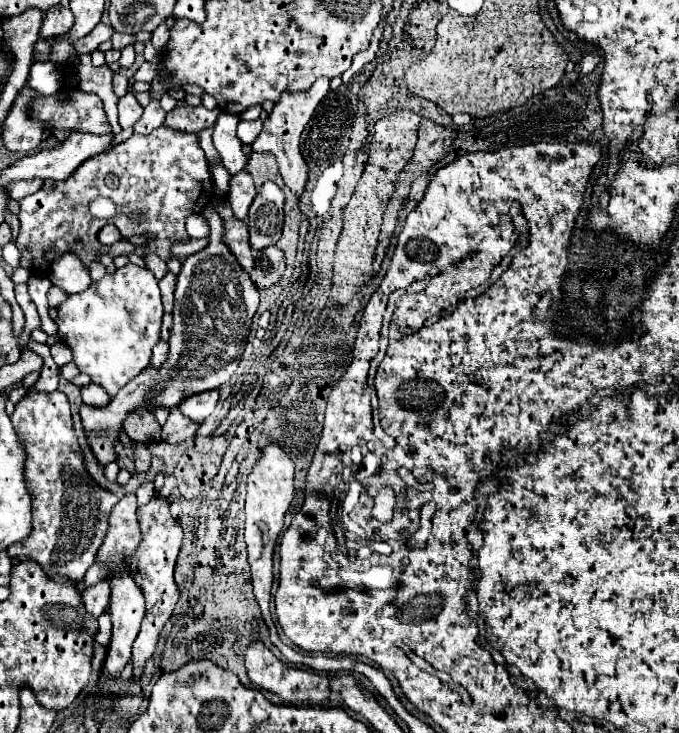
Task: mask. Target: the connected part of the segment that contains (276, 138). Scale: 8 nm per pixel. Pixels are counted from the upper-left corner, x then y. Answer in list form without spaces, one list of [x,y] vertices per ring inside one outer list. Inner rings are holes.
[[[323,77],[319,81],[313,83],[313,87],[309,91],[303,93],[291,93],[291,91],[283,91],[281,99],[275,103],[273,111],[269,113],[269,117],[263,121],[263,131],[259,133],[259,137],[255,139],[255,149],[253,151],[271,151],[279,163],[279,173],[283,175],[285,185],[297,195],[301,197],[305,181],[307,181],[307,163],[299,153],[299,137],[301,131],[305,129],[307,121],[311,119],[315,107],[321,103],[321,99],[327,95],[329,91],[329,79]]]

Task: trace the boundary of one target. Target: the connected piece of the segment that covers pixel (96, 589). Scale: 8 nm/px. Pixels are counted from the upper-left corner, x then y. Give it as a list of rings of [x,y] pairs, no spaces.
[[[103,579],[91,587],[85,587],[83,589],[83,603],[91,615],[99,617],[109,605],[109,581]]]

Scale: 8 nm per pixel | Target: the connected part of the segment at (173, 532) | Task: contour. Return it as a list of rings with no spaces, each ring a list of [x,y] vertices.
[[[153,493],[151,501],[147,505],[141,505],[137,509],[137,517],[139,517],[139,525],[141,525],[141,543],[135,551],[135,555],[131,557],[129,563],[129,571],[133,575],[133,579],[137,581],[137,585],[141,587],[145,601],[147,601],[147,611],[141,623],[141,631],[133,643],[133,673],[135,677],[141,675],[141,669],[145,665],[145,661],[153,655],[155,645],[157,645],[157,637],[163,629],[163,625],[167,623],[167,619],[173,613],[175,603],[179,601],[179,587],[173,579],[173,571],[175,571],[175,561],[181,549],[181,539],[183,539],[183,527],[179,525],[179,521],[171,515],[171,501],[167,497],[161,497],[159,493]]]

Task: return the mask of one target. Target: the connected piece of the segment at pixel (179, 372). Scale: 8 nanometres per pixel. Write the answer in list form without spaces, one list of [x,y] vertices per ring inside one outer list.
[[[213,207],[203,209],[201,217],[209,223],[211,235],[209,235],[209,245],[193,255],[189,255],[183,265],[181,271],[177,275],[177,287],[175,287],[175,309],[173,309],[173,333],[169,339],[169,357],[163,363],[163,367],[159,369],[151,369],[147,367],[147,371],[143,371],[141,375],[137,375],[131,383],[127,383],[113,399],[107,407],[97,409],[97,407],[89,407],[89,405],[81,405],[81,421],[85,427],[85,435],[93,447],[93,453],[97,457],[97,461],[101,465],[107,465],[109,461],[115,459],[115,449],[113,449],[113,441],[115,437],[119,437],[121,433],[121,423],[127,417],[129,411],[133,411],[135,407],[151,407],[153,403],[159,403],[159,407],[177,407],[179,401],[183,397],[201,393],[201,391],[209,391],[209,389],[219,389],[223,383],[229,381],[229,377],[235,373],[239,359],[243,355],[243,349],[247,345],[247,337],[249,337],[249,329],[251,329],[251,319],[257,311],[259,305],[259,293],[255,283],[251,281],[251,277],[247,275],[247,271],[243,271],[243,267],[239,267],[239,261],[235,259],[235,255],[231,255],[231,251],[227,251],[227,243],[223,243],[223,219],[221,215],[217,215],[217,211]]]

